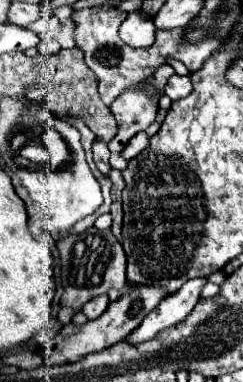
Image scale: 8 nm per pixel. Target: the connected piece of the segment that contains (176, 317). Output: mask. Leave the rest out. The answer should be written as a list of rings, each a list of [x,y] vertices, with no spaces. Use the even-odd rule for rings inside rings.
[[[190,279],[180,287],[180,291],[166,295],[162,299],[162,303],[156,307],[156,311],[152,311],[148,317],[144,317],[140,327],[136,327],[136,331],[132,331],[132,335],[126,335],[124,341],[132,343],[132,345],[144,343],[144,341],[154,339],[158,331],[180,323],[192,311],[192,307],[198,303],[198,295],[200,295],[200,289],[204,283],[206,283],[206,279]]]

